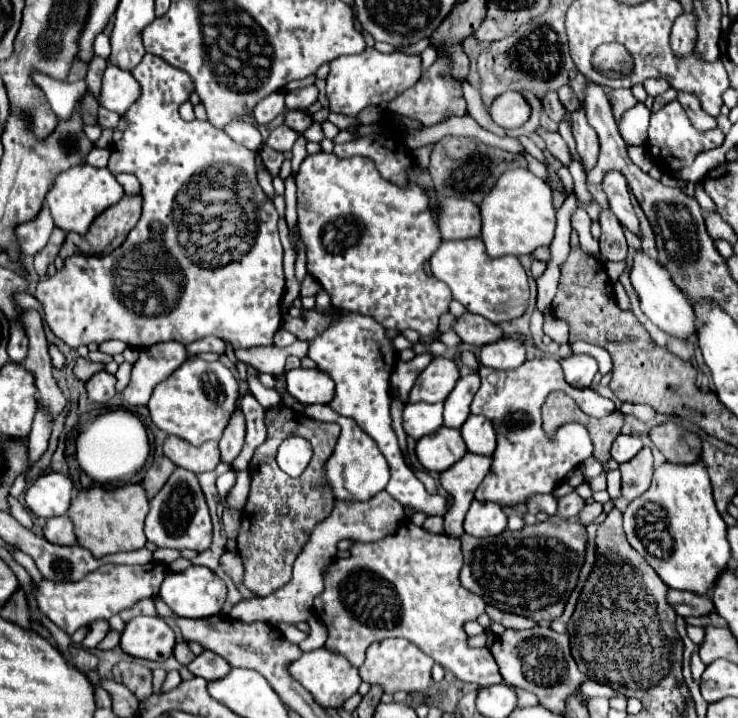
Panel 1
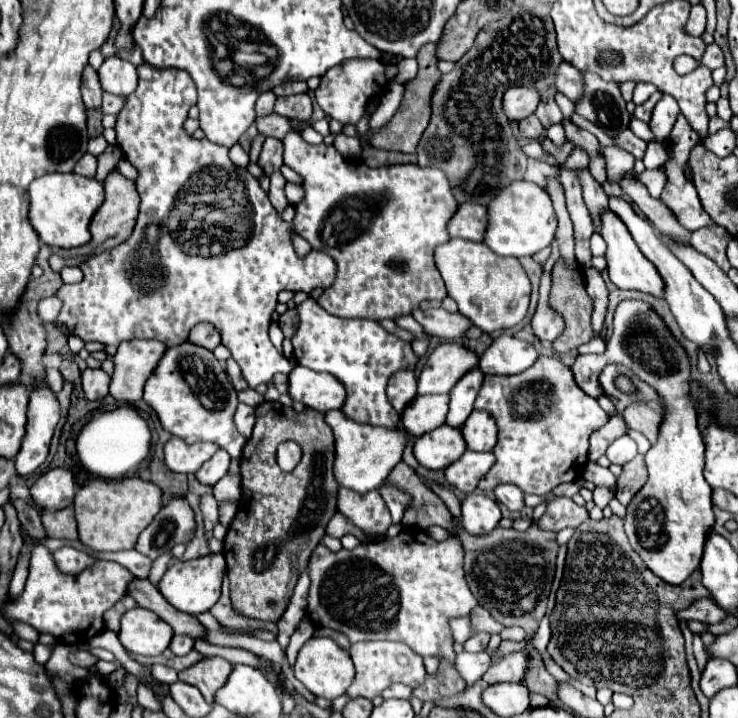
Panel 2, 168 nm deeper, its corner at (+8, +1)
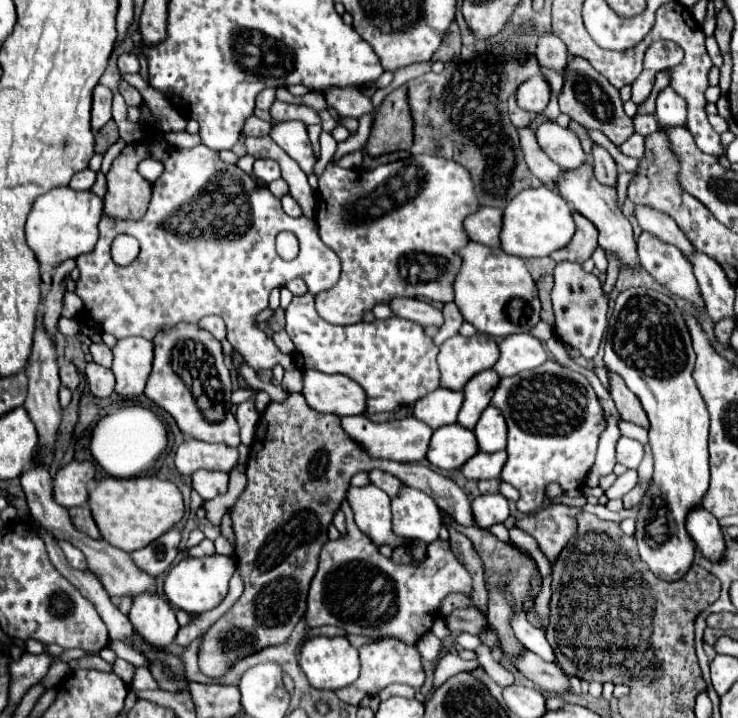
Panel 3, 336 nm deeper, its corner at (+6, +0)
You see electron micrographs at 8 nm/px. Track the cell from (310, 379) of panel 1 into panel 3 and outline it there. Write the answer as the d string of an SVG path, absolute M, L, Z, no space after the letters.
M305 371L303 397L307 399L307 405L319 413L333 413L345 417L365 411L365 393L355 381L343 375Z

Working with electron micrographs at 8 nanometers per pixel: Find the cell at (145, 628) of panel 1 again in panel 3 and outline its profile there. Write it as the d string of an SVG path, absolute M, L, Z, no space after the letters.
M139 595L129 611L129 621L135 635L139 635L145 643L151 643L151 647L159 649L169 647L179 631L173 609L157 595Z

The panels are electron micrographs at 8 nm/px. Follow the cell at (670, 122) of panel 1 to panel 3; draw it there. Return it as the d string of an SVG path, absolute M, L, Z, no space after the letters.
M665 87L657 97L655 115L657 115L657 121L663 129L685 125L685 117L687 117L685 101L671 87Z

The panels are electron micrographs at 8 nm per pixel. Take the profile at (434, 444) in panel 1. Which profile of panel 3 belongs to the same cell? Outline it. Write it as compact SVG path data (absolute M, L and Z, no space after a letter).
M453 423L433 431L427 461L439 469L459 469L477 451L473 431Z

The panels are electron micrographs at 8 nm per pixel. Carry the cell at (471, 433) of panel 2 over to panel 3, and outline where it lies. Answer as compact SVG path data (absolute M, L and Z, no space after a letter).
M487 407L483 411L483 415L479 417L475 429L473 429L477 443L479 443L479 451L491 453L491 449L505 449L505 439L507 439L507 425L505 419L501 415L499 409L495 407Z

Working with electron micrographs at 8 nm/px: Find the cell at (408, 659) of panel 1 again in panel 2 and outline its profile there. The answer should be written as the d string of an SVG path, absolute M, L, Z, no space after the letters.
M357 642L351 646L349 652L353 658L355 670L357 670L353 684L345 692L351 700L355 700L355 698L371 700L395 682L407 684L411 688L417 688L425 682L427 672L423 666L423 658L419 654L413 654L413 650L409 650L409 646L405 646L401 642Z

